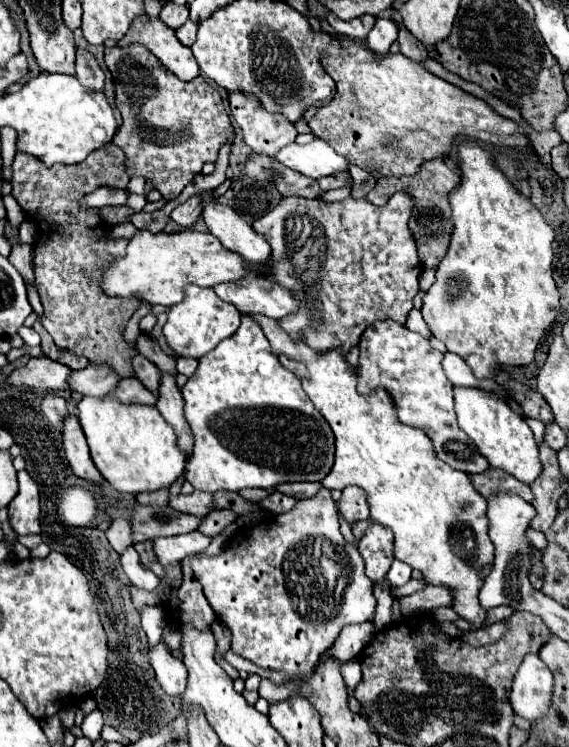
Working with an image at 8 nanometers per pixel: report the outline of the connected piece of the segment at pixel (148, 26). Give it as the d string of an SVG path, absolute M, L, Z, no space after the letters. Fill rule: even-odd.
M147 15L137 17L129 27L129 33L119 41L119 45L131 43L147 45L147 49L151 49L159 61L183 81L193 81L201 75L191 49L181 45L175 37L175 31L163 25L163 21L149 19Z

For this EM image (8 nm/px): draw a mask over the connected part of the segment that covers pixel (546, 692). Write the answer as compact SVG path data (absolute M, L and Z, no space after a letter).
M527 655L515 675L509 701L513 711L531 723L543 717L551 705L553 675L539 655Z

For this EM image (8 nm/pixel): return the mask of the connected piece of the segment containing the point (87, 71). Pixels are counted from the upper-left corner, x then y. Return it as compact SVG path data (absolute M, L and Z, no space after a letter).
M83 49L77 51L77 79L81 81L83 87L89 91L103 91L103 81L105 75L99 69L95 57Z

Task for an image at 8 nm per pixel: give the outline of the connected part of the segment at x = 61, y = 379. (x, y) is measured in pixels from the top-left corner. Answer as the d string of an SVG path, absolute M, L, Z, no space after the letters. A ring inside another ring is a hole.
M37 357L29 359L29 363L21 369L15 369L9 377L7 383L13 387L25 387L29 391L57 391L57 389L67 389L67 377L71 369L65 365L59 365L51 359Z

